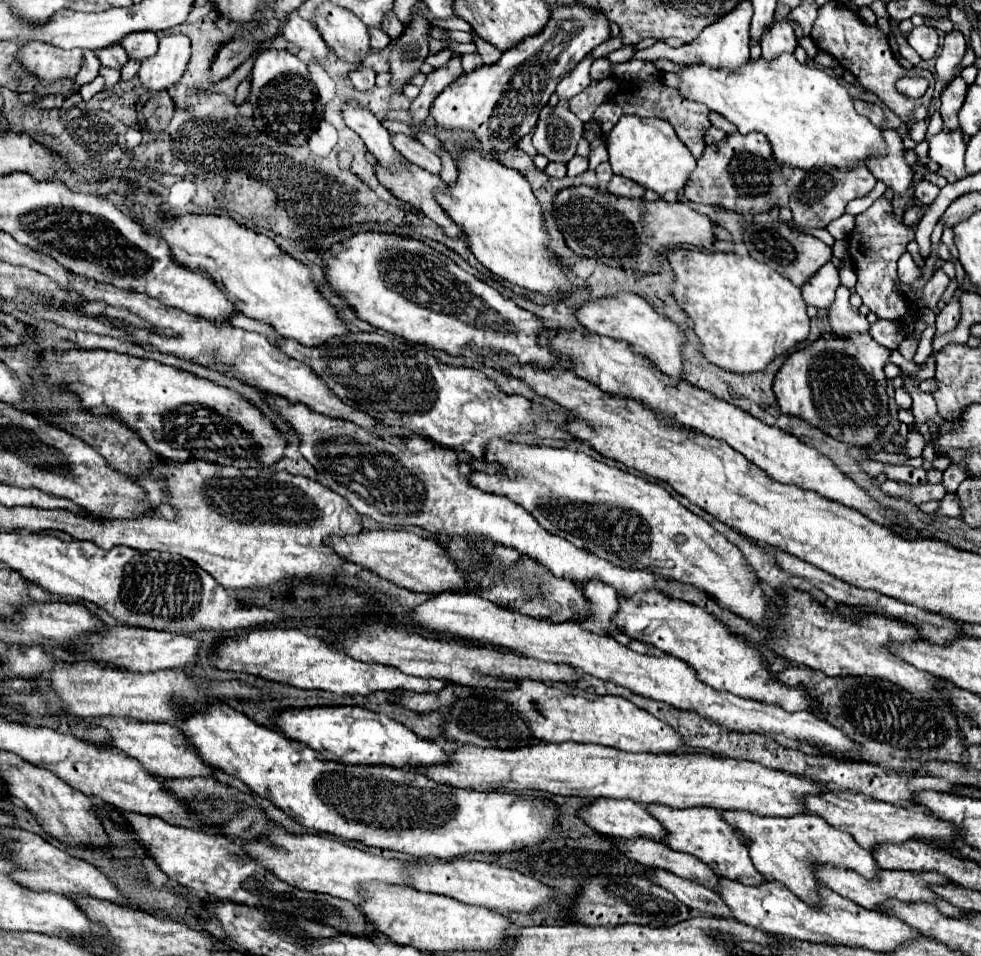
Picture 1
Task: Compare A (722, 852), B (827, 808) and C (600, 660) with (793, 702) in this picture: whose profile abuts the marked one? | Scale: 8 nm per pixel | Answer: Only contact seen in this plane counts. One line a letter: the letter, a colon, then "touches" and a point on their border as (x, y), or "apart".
A: apart
B: apart
C: touches (730, 691)

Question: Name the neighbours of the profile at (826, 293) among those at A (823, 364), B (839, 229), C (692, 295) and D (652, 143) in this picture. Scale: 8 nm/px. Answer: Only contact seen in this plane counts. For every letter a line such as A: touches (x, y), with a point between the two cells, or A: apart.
A: apart
B: apart
C: touches (802, 296)
D: apart

